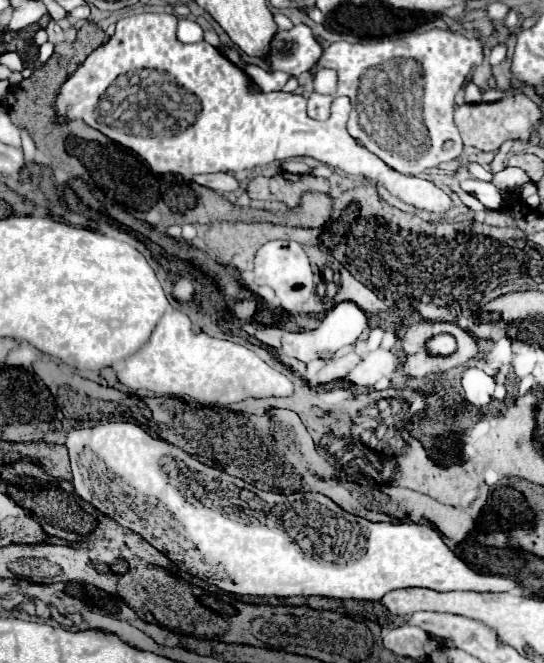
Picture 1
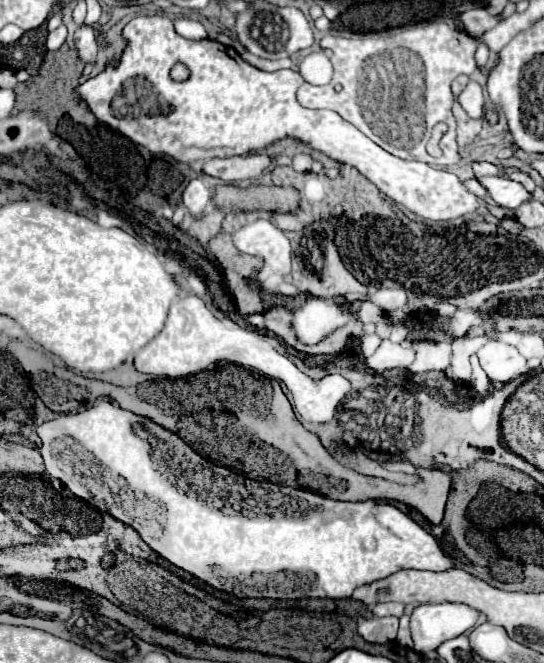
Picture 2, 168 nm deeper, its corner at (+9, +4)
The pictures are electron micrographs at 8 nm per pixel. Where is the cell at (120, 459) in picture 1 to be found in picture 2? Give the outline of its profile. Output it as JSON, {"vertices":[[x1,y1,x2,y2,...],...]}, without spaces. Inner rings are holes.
{"vertices":[[98,400,96,406,84,410,84,412,76,412,76,414,58,414,56,418,36,426,36,434,42,440,40,444,40,454,44,460,44,468,50,476,62,480,66,484,66,488,86,500,88,504,96,506,102,512,108,512,110,516,114,516,116,520,132,526,142,540,162,558,166,558,168,562,172,562,174,566,194,574,196,578,204,580,206,584,228,592,236,598,284,598,284,600,298,600,298,598,350,598,350,594,354,592,354,588,366,584,366,582,376,582,378,578,386,578,390,574,394,574,394,570,402,570,402,568,416,568,416,570,448,570,452,566,450,558,446,558,436,542,436,538,426,532,420,524,416,524,412,518,408,518,406,514,402,514,396,506,386,504,386,502,374,502,374,500,366,500,366,502,338,502,308,490,300,490,300,488,290,488,290,486,280,486,280,484,272,484,272,482,264,482,264,480,250,480,244,474,232,472,224,466,216,466,214,462,202,458,200,454,196,454,178,434,166,430,164,426,156,424,154,420,146,418,146,416,138,416,134,412,128,412,108,400]]}

